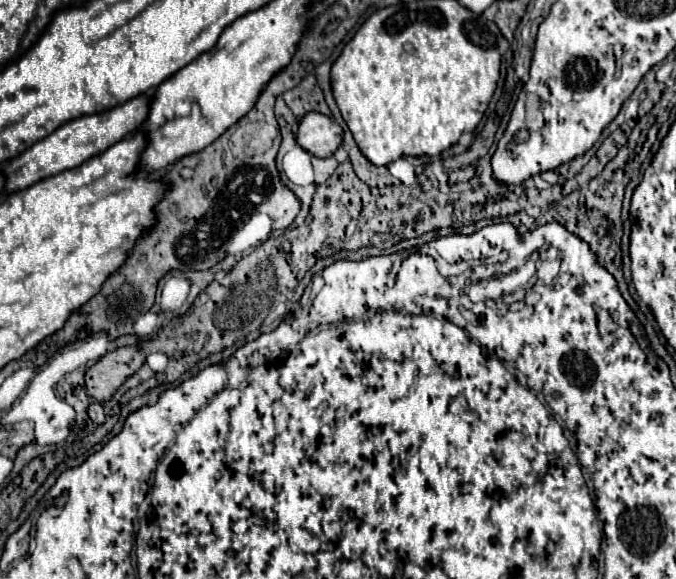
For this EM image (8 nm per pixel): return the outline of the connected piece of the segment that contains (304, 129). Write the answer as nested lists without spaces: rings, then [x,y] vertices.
[[[307,113],[297,131],[297,143],[315,157],[331,157],[343,141],[343,129],[327,115]]]

